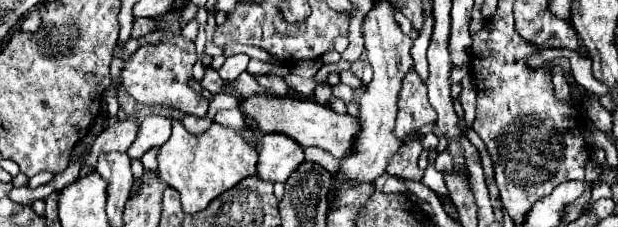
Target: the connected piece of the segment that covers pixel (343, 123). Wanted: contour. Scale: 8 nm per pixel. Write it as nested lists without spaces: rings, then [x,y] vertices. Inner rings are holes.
[[[251,95],[251,97],[243,99],[239,109],[241,109],[243,117],[245,117],[243,131],[251,133],[255,143],[259,143],[259,139],[263,135],[283,133],[283,135],[295,139],[301,147],[321,147],[321,149],[329,151],[333,157],[337,157],[337,159],[341,159],[341,157],[345,157],[349,153],[353,137],[359,131],[359,123],[357,123],[355,117],[339,115],[339,113],[331,111],[329,107],[323,107],[323,105],[315,103],[315,101],[305,101],[305,99],[273,97],[273,95]],[[249,121],[257,123],[257,129],[253,129]]]

